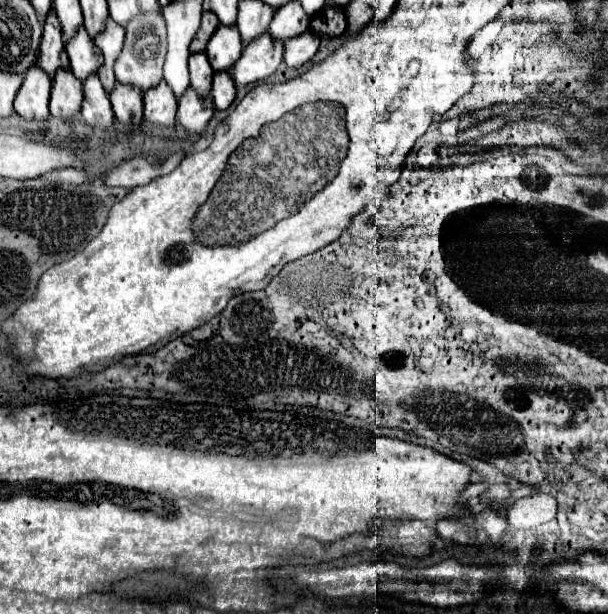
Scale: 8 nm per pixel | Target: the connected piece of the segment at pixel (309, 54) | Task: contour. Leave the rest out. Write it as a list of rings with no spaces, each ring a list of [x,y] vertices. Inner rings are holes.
[[[309,30],[305,34],[301,34],[301,38],[289,38],[289,42],[285,42],[287,68],[299,68],[305,62],[309,62],[315,56],[319,44],[321,44],[321,38],[313,38],[313,34],[309,34]]]

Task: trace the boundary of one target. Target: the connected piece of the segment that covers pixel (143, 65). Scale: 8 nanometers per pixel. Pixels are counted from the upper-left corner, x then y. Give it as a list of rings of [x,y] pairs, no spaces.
[[[161,12],[157,14],[137,14],[129,26],[125,26],[127,38],[121,56],[115,62],[115,76],[123,84],[133,84],[141,88],[143,92],[151,86],[159,84],[163,78],[163,62],[167,54],[167,30],[165,30],[165,18]]]

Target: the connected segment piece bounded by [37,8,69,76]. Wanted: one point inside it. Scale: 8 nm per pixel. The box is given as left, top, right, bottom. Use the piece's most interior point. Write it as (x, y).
(52, 56)

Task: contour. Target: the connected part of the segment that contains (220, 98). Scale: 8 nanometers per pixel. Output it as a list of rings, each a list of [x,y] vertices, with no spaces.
[[[229,72],[213,76],[211,94],[213,94],[213,102],[215,102],[217,110],[225,110],[235,100],[235,92],[237,92],[237,88],[235,88],[235,82]]]

